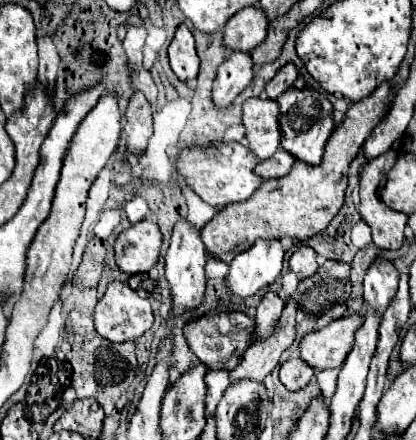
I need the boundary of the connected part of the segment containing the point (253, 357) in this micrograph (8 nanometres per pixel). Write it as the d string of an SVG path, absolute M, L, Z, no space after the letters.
M292 298L286 300L282 318L276 326L276 332L262 342L252 344L240 358L240 364L230 370L230 382L250 378L254 382L264 382L264 378L278 366L282 352L292 344L294 340L294 328L296 328L296 304L292 304Z

